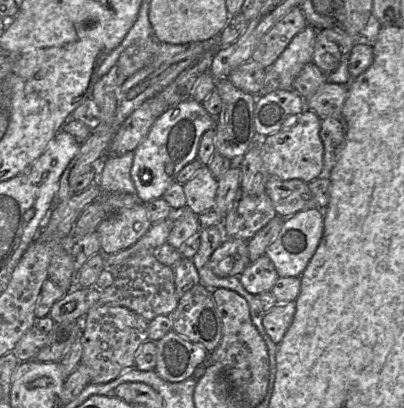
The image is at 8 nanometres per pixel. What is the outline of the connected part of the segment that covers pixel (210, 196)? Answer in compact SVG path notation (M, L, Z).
M202 166L196 174L183 185L186 206L200 215L212 210L215 205L218 179L207 166Z

